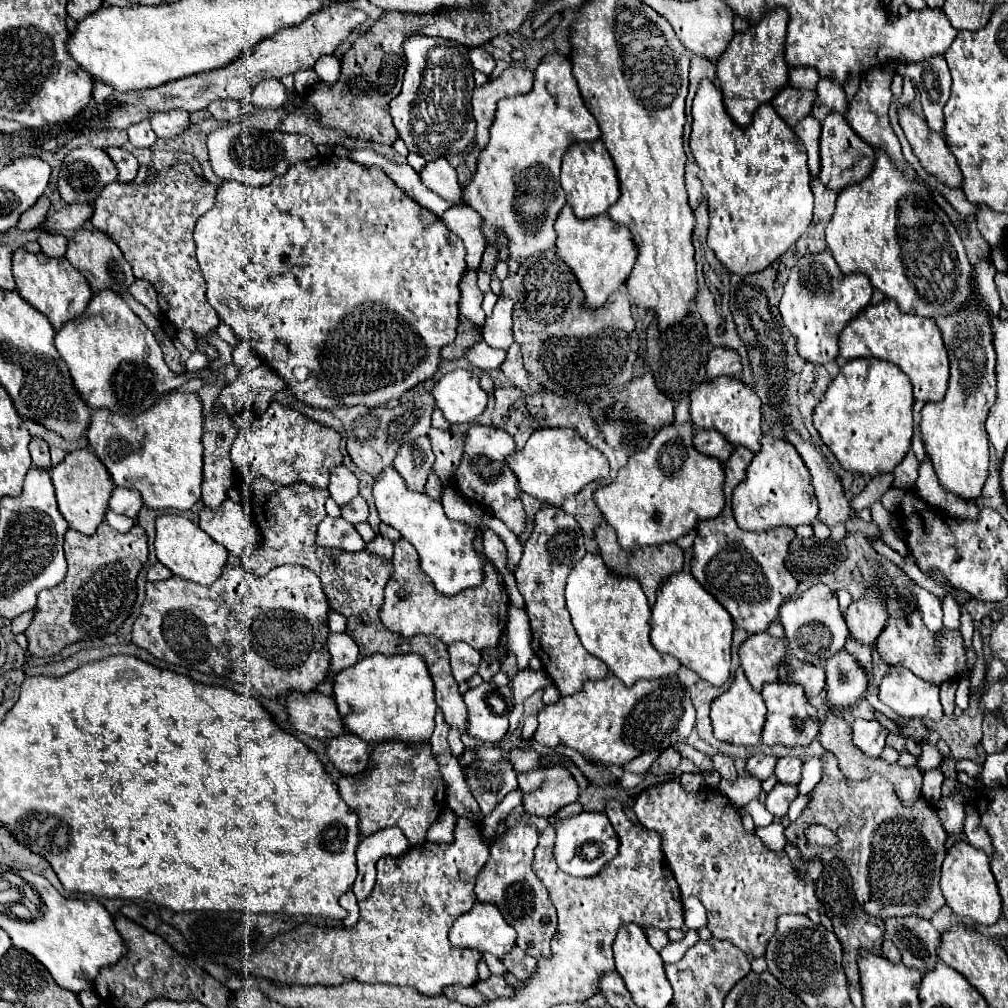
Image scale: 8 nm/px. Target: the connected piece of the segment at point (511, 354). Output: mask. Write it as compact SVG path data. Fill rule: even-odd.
M511 344L511 348L507 350L507 358L501 364L501 370L505 372L505 376L509 378L509 382L513 386L519 386L525 394L529 394L529 386L527 386L527 372L523 368L523 358L521 358L521 348L519 344Z

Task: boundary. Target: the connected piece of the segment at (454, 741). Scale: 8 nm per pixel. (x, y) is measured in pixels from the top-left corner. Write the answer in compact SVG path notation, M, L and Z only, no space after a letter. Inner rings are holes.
M453 729L449 730L448 742L455 758L459 760L459 764L461 764L461 768L465 768L465 766L467 766L467 762L463 760L463 753L466 751L466 747L461 741L460 734L459 732L457 732L457 730L453 730Z

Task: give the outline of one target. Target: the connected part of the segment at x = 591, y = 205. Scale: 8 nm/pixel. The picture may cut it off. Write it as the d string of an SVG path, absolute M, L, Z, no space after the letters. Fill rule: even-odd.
M601 140L579 142L569 146L561 164L561 186L567 192L567 204L579 218L607 214L609 204L615 204L619 198L619 178L615 164Z

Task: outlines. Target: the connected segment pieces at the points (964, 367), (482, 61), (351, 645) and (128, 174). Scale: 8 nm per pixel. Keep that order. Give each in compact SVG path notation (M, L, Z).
M989 260L973 264L973 300L969 300L961 312L935 320L949 354L951 378L945 398L923 406L923 420L919 424L925 450L933 460L939 482L949 492L965 500L979 498L989 468L989 438L985 420L989 408L995 404L995 348L989 316L999 316L1001 310L1001 300L993 282L995 272L997 270Z
M475 48L469 52L469 56L471 56L471 64L475 70L483 72L485 76L491 76L491 72L495 68L495 60L491 54L487 54L483 48Z
M329 634L327 648L331 652L331 676L353 666L359 660L359 648L355 640L347 634Z
M107 148L107 154L111 156L111 160L115 162L115 166L119 170L119 182L133 182L133 178L137 176L137 170L139 170L137 158L123 148Z

